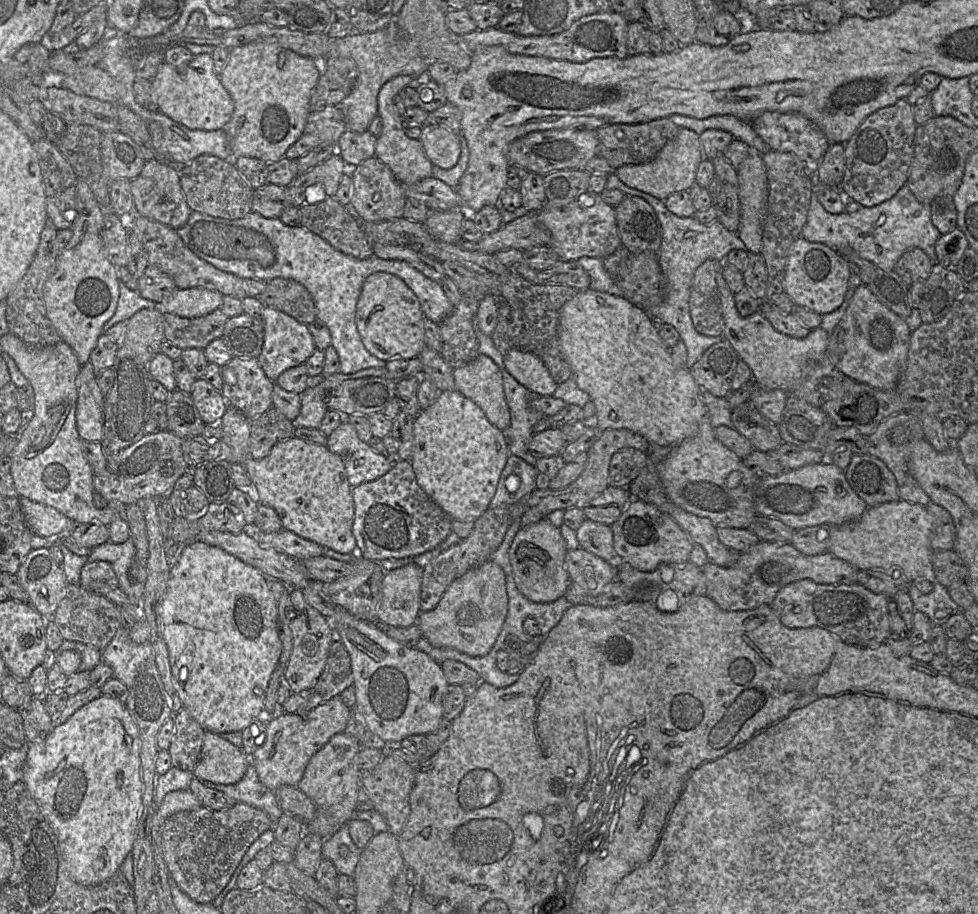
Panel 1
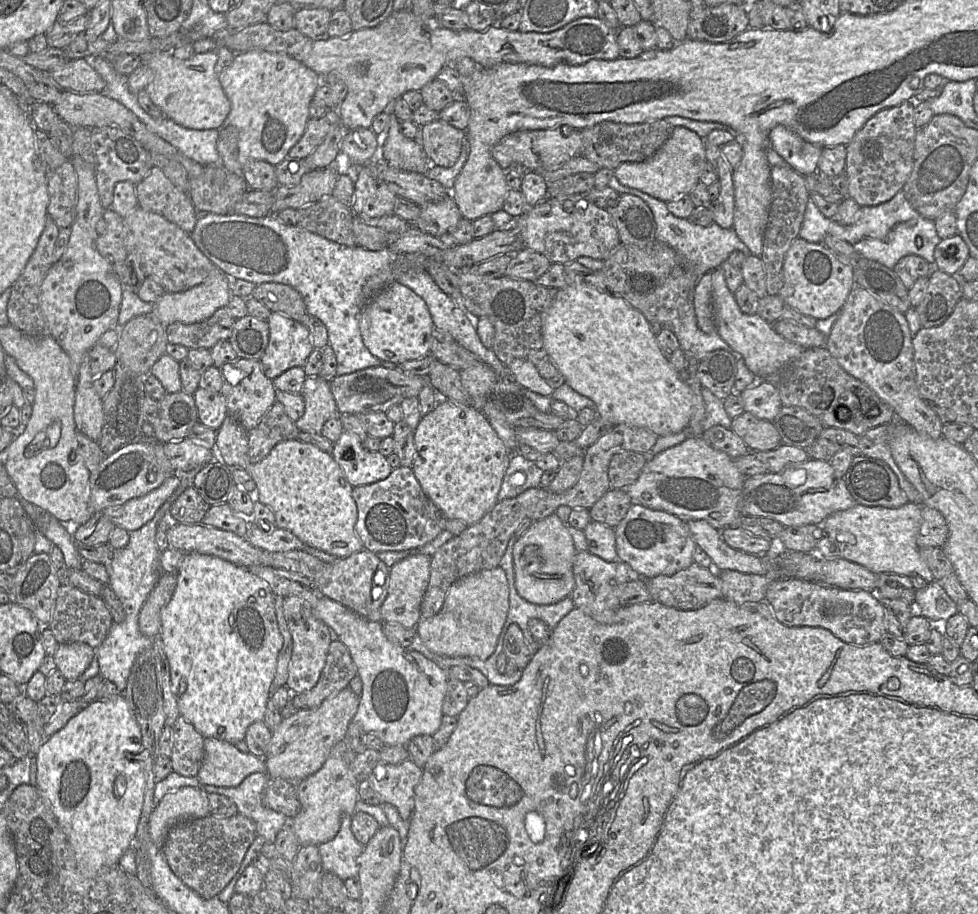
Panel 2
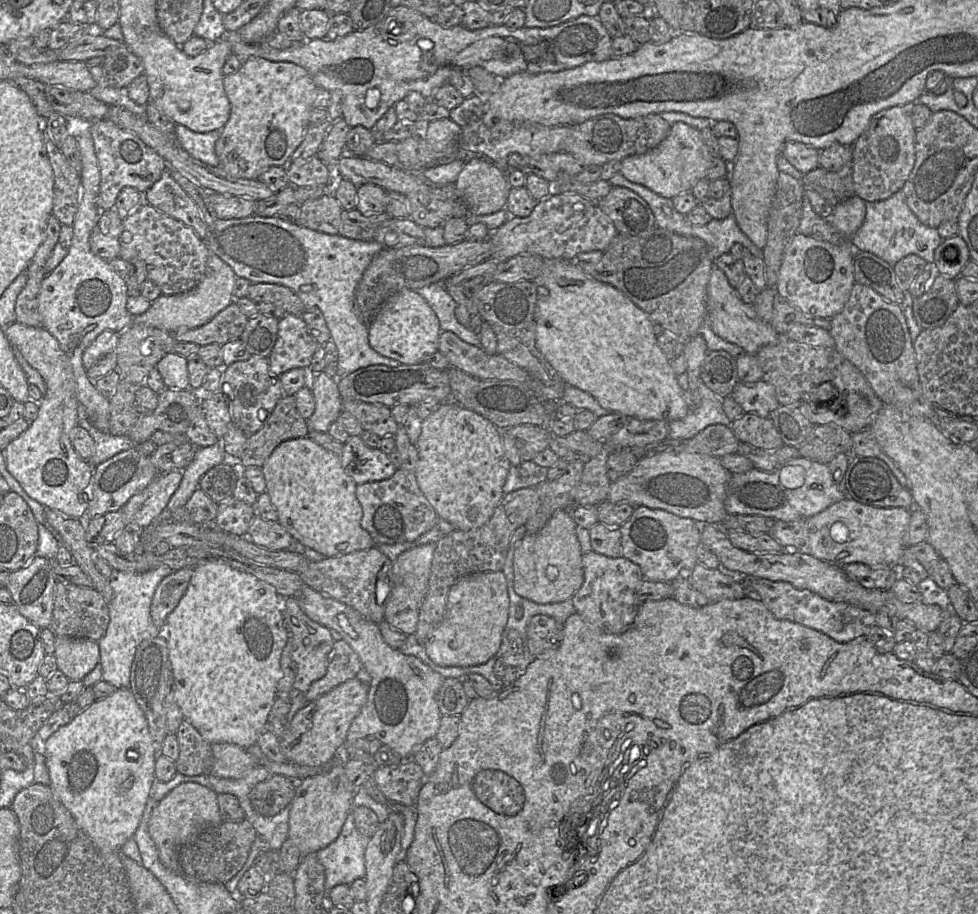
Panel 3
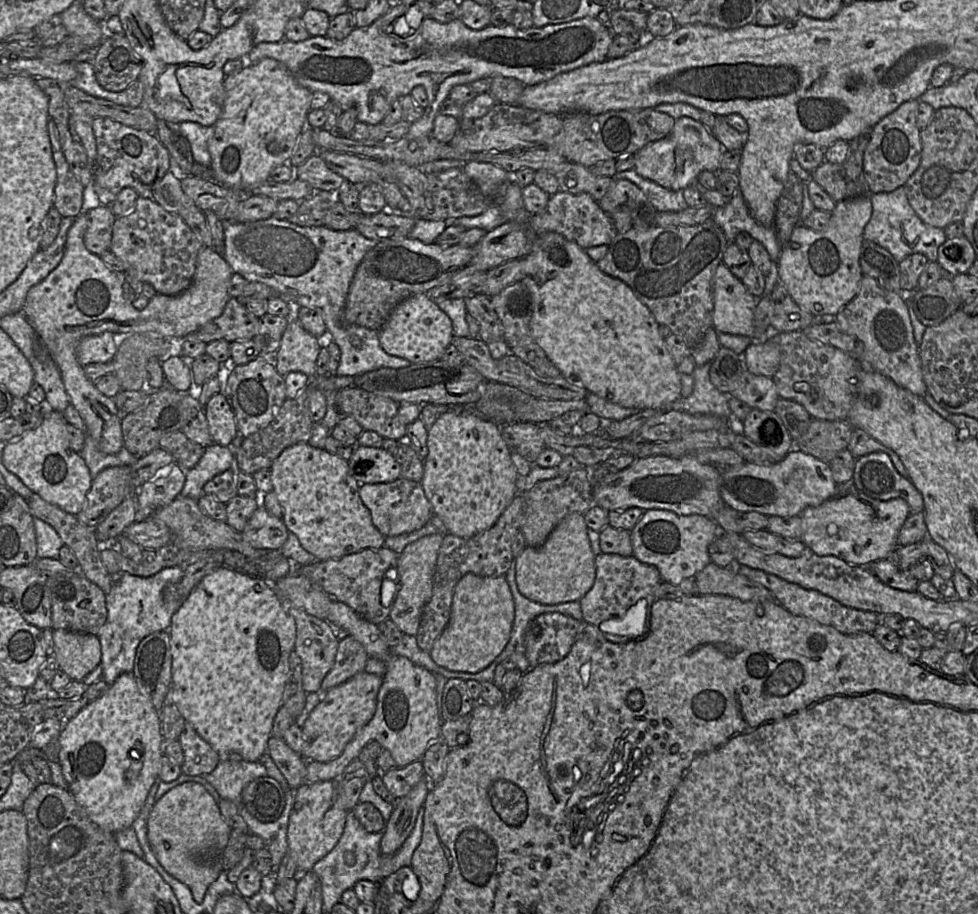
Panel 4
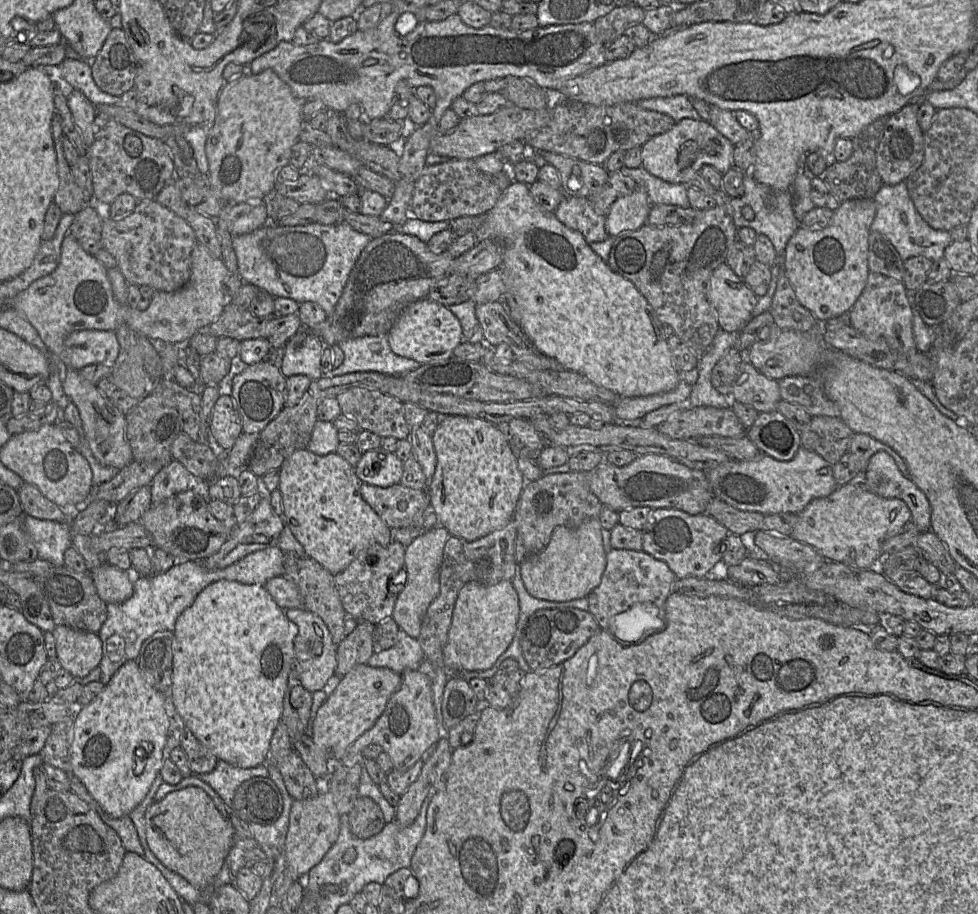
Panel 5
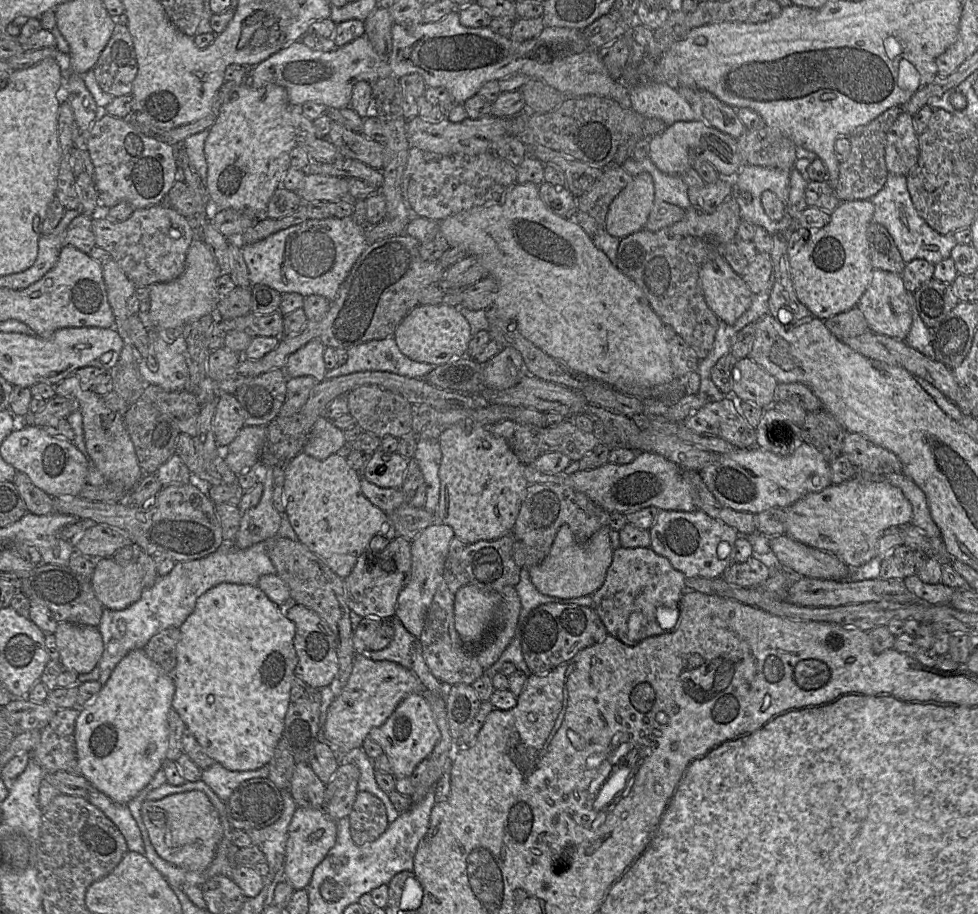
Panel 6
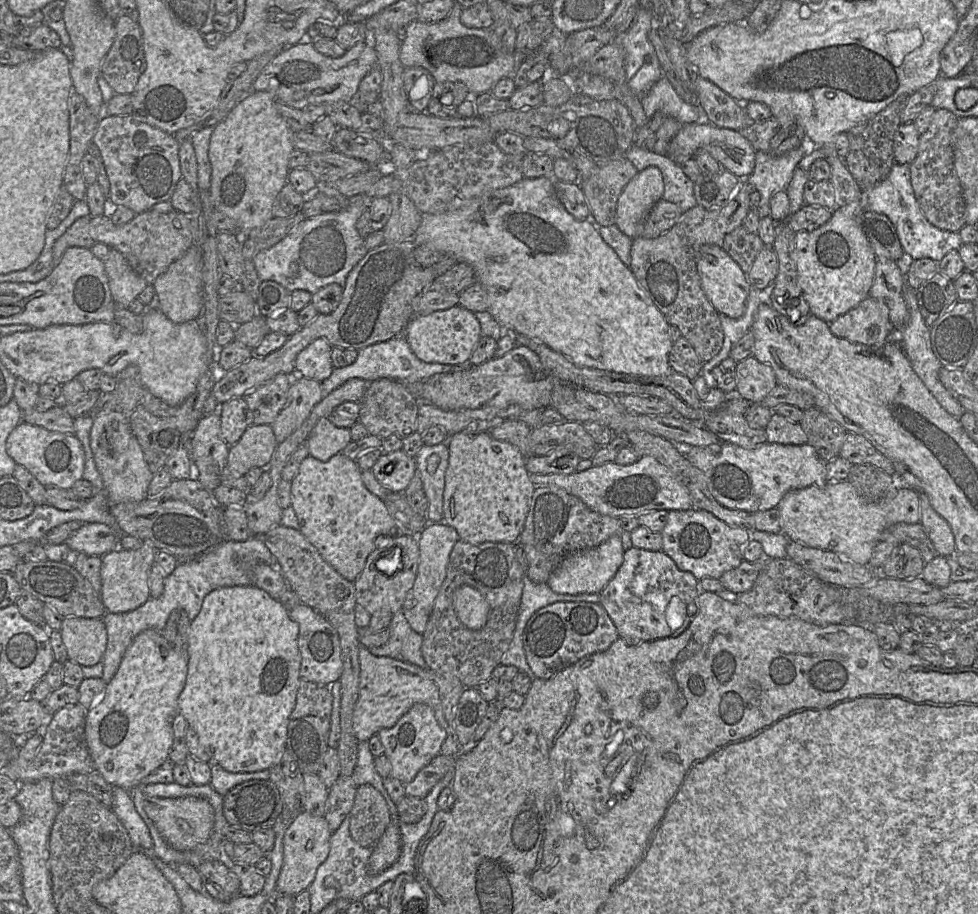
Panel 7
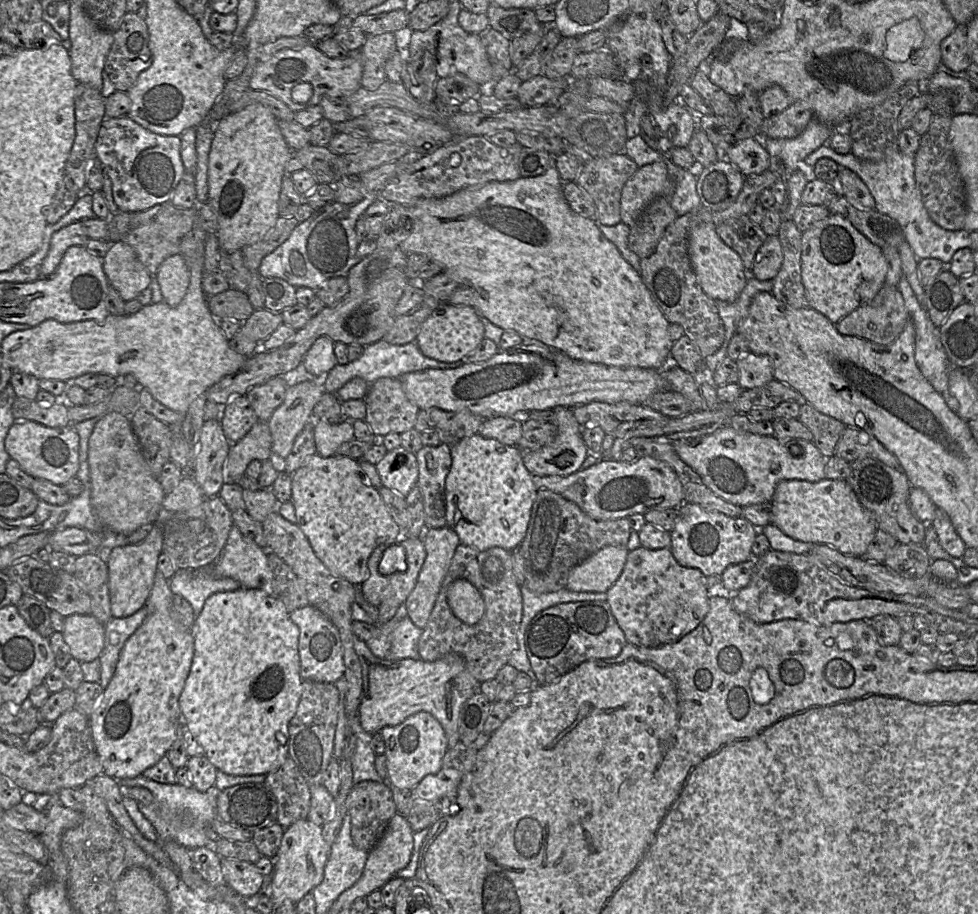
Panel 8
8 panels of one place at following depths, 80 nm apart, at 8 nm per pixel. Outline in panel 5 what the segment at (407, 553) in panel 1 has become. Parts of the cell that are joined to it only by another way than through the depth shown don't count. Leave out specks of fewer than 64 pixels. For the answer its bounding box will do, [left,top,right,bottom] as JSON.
[360,483,430,530]

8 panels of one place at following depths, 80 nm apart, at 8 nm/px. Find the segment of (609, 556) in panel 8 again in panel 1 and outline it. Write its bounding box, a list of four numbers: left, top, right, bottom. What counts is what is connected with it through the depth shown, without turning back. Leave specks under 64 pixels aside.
[509,518,570,603]

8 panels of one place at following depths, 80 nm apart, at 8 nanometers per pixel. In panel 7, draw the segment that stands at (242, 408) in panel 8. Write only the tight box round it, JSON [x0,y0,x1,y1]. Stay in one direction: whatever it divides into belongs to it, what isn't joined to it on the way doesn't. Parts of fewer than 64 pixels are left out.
[220,397,253,446]

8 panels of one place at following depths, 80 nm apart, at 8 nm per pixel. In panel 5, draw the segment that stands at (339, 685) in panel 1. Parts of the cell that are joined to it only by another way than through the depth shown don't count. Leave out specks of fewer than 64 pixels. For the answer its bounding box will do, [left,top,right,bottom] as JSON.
[336,621,376,677]

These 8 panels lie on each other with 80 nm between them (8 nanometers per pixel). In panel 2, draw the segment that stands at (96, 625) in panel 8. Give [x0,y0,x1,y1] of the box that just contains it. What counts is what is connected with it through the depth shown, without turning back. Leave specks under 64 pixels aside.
[53,642,96,681]

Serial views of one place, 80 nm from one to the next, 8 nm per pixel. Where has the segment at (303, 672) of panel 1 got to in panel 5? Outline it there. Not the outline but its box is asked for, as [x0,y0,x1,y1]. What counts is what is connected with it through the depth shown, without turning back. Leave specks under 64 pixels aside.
[285,607,337,693]

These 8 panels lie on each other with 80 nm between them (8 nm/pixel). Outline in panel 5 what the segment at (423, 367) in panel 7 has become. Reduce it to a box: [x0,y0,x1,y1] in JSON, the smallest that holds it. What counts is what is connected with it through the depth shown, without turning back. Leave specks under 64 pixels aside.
[323,335,421,377]

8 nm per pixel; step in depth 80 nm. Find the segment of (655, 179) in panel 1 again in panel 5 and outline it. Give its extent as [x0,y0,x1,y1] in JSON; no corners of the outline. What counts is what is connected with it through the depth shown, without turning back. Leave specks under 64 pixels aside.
[642,118,734,184]

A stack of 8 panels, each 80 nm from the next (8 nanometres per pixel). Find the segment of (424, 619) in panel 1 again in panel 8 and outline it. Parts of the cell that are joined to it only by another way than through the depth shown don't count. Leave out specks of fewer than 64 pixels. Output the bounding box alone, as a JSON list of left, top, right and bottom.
[448,579,485,625]

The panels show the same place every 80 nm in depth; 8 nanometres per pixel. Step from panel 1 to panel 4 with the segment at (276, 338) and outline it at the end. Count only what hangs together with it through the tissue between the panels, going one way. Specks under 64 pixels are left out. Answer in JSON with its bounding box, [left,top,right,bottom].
[271,317,323,379]

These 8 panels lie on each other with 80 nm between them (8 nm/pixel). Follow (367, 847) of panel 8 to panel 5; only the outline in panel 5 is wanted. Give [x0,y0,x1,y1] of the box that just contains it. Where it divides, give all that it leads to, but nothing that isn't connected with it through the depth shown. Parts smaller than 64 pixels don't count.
[349,796,386,839]

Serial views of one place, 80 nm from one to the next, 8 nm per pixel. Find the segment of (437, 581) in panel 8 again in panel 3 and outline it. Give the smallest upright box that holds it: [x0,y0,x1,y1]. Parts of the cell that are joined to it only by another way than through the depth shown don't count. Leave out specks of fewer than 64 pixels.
[384,543,436,635]

